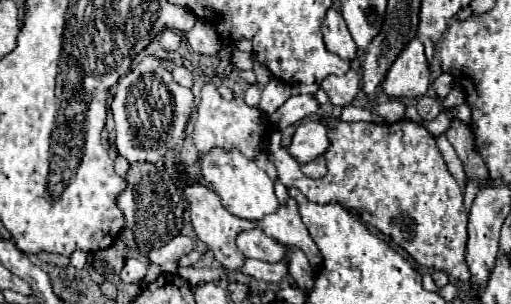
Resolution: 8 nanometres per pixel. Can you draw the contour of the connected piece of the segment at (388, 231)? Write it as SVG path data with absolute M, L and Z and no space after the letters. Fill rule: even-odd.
M322 117L324 125L328 127L330 147L326 149L324 157L328 163L328 173L322 179L308 179L302 175L300 165L292 159L286 149L280 145L280 131L272 131L268 137L268 159L274 163L278 179L284 187L300 189L308 201L312 203L338 203L348 211L360 215L360 219L386 237L390 237L398 247L402 247L418 265L440 269L462 283L470 281L470 271L464 259L466 249L466 225L468 213L462 205L462 189L450 175L434 137L418 123L402 119L396 123L346 123L340 117Z

